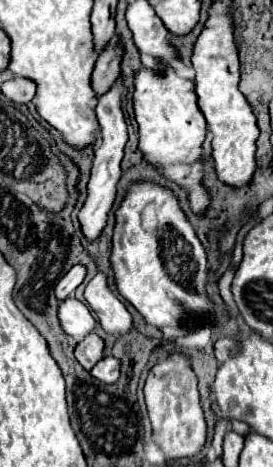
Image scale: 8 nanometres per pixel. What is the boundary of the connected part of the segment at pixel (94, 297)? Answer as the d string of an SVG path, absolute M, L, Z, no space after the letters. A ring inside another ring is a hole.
M97 273L85 289L85 301L95 313L97 321L107 333L125 335L131 329L131 313L127 311L125 303L113 295L107 285L107 275Z

